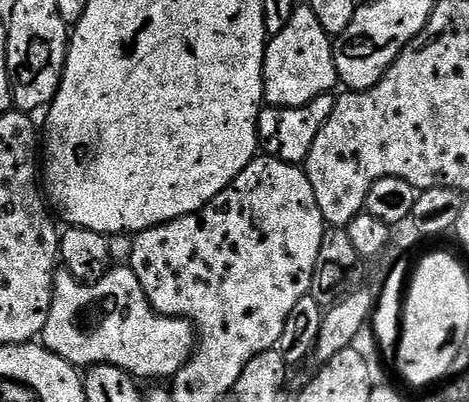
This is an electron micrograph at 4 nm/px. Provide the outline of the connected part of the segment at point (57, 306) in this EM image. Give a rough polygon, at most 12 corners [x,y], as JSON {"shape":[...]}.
{"shape":[[131,265],[57,273],[42,344],[77,368],[171,380],[198,339]]}

